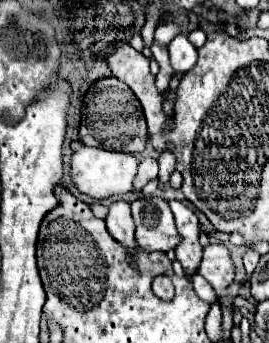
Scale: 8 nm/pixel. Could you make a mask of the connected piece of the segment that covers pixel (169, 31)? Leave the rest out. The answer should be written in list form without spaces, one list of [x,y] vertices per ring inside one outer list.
[[[162,24],[156,28],[156,36],[154,40],[160,44],[160,46],[168,46],[170,40],[180,32],[180,28],[176,24]]]

